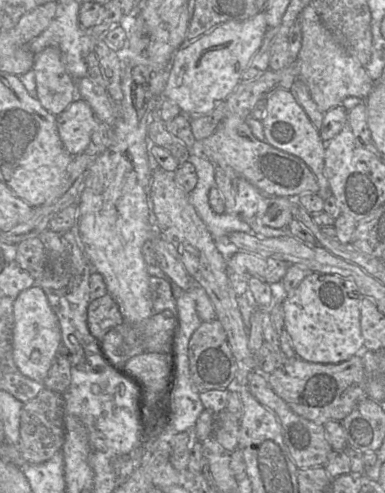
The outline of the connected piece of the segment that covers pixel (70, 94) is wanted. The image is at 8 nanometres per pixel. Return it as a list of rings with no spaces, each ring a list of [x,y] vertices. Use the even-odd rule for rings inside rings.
[[[48,47],[36,54],[33,71],[36,98],[51,114],[58,116],[74,100],[81,99],[76,80],[68,73],[57,47]]]

